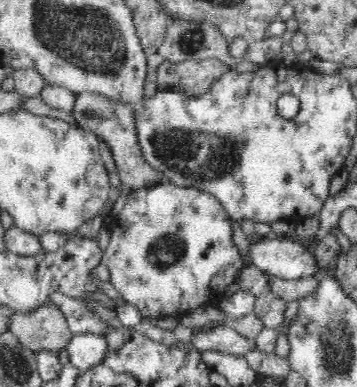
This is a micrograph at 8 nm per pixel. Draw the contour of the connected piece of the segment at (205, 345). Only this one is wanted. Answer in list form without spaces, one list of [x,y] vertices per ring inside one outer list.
[[[216,324],[211,329],[196,329],[190,338],[193,349],[201,354],[206,352],[224,352],[227,354],[244,354],[254,341],[239,336],[231,327]]]

